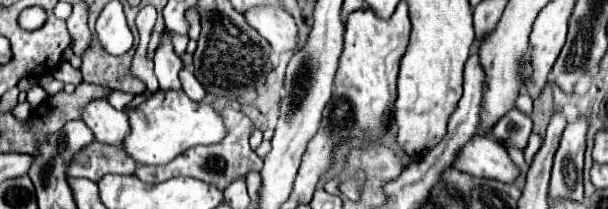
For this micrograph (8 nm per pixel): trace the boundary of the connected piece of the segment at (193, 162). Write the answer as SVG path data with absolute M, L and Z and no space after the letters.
M226 107L220 115L226 121L226 137L220 143L206 145L206 147L198 145L194 149L188 149L186 153L178 155L174 161L166 163L164 167L150 167L150 165L138 167L136 175L144 183L162 183L162 181L172 179L172 177L194 177L194 179L200 179L204 183L214 185L216 189L226 189L232 179L244 177L250 169L260 171L262 169L262 159L248 145L248 137L250 137L250 131L252 131L252 121L242 111L238 111L234 107Z

